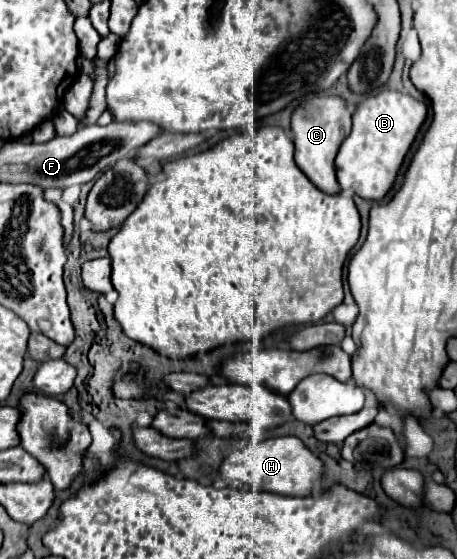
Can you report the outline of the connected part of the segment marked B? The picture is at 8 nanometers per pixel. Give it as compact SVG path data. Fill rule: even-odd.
M382 89L376 95L368 95L358 105L352 117L352 131L336 157L336 175L342 191L352 191L368 201L380 201L392 189L426 115L426 105L408 93Z

